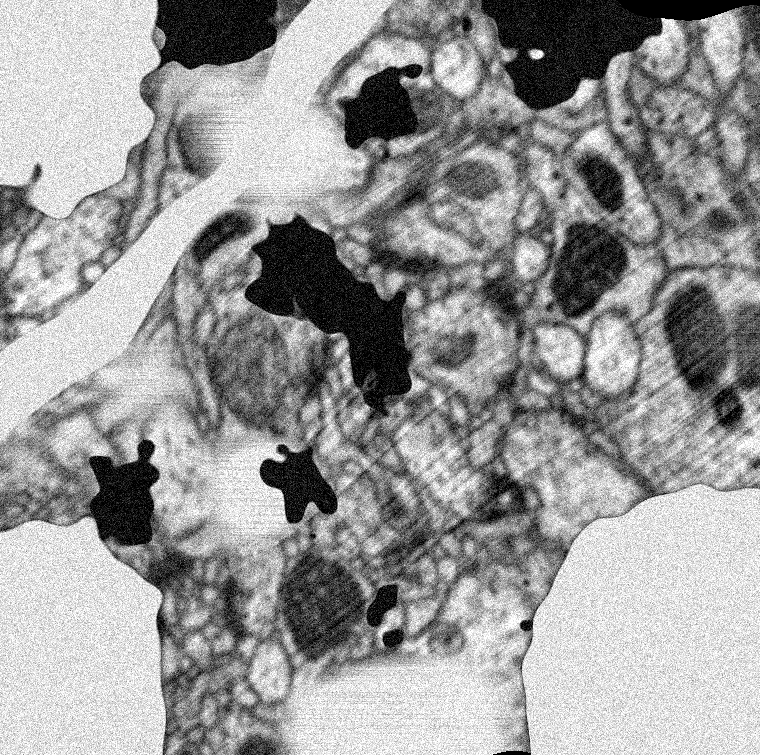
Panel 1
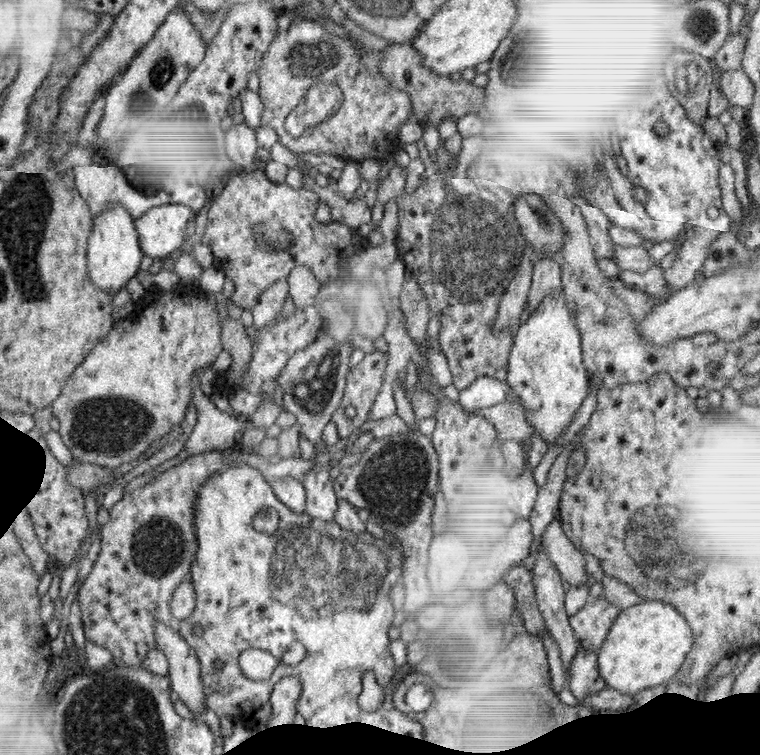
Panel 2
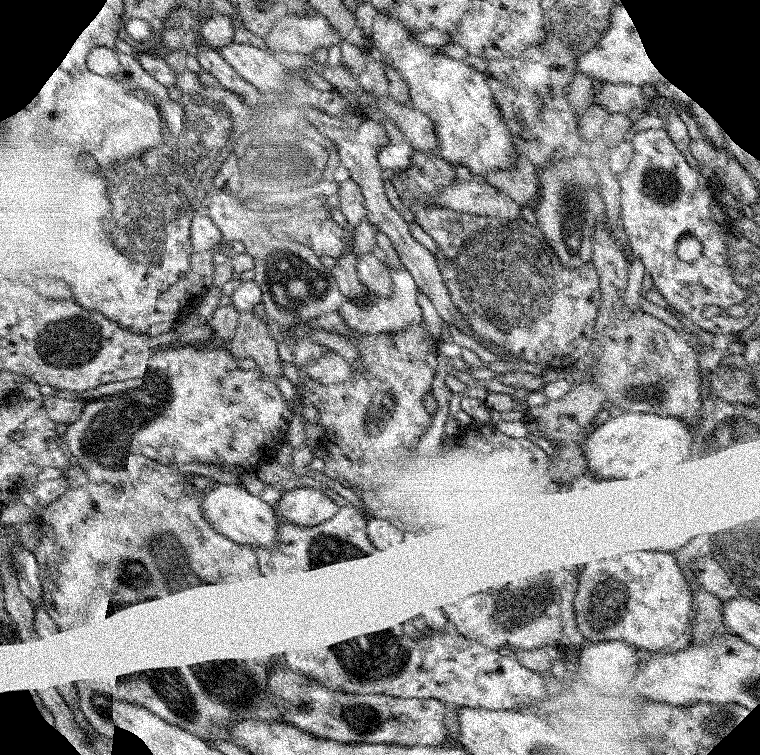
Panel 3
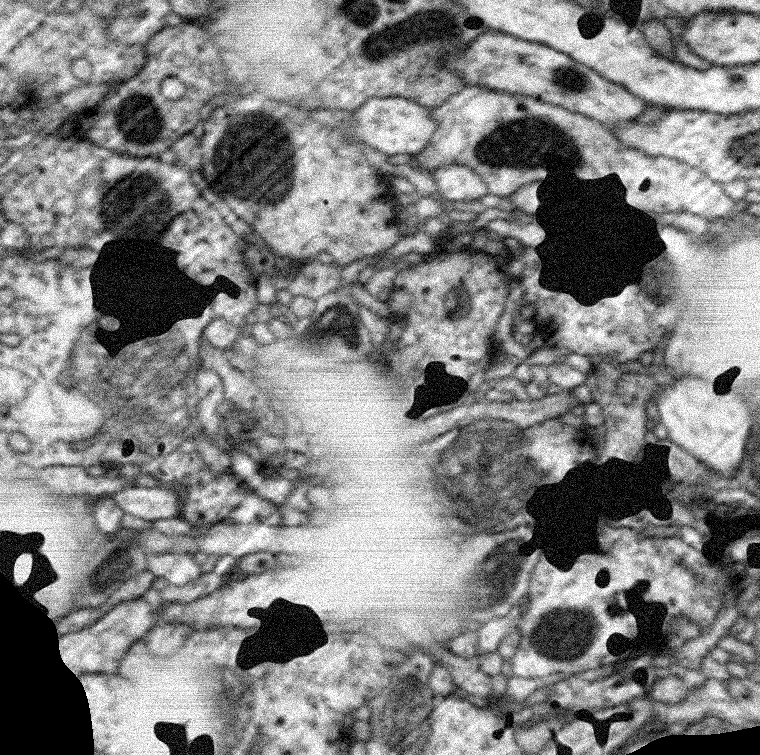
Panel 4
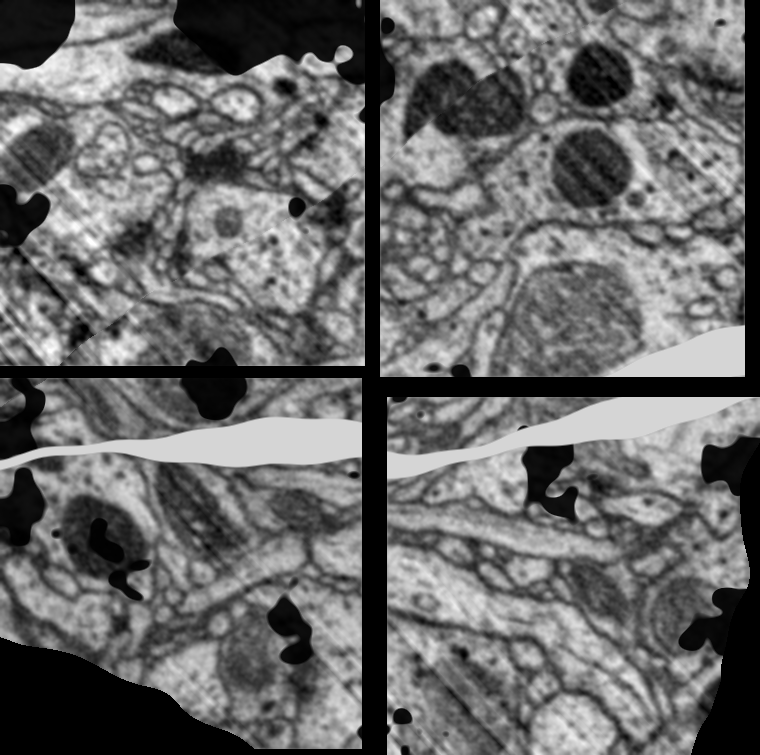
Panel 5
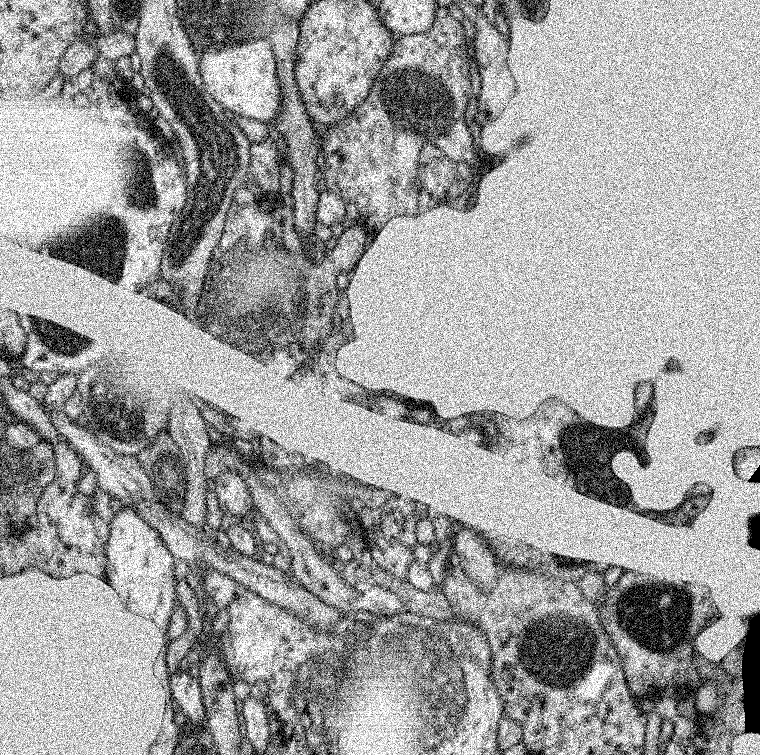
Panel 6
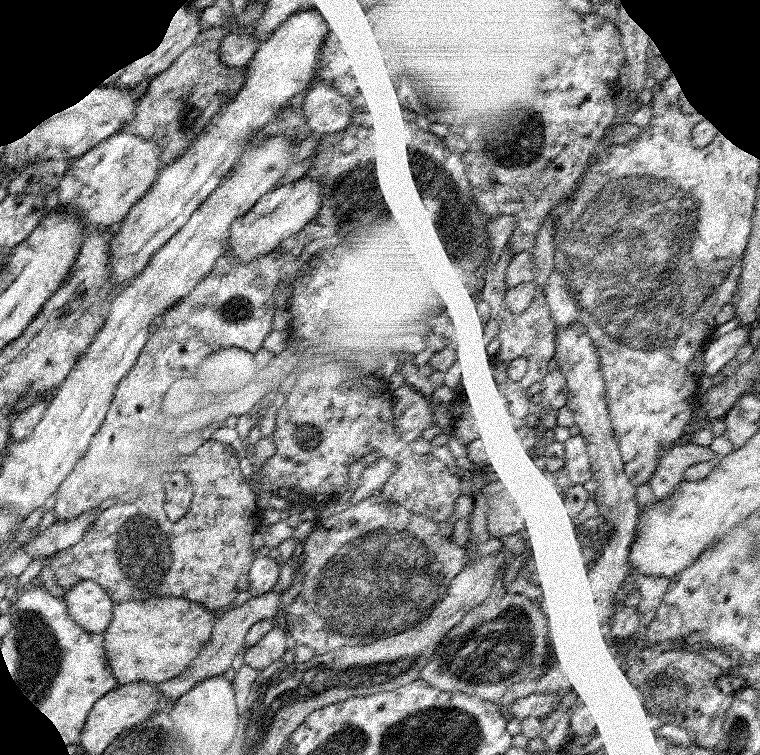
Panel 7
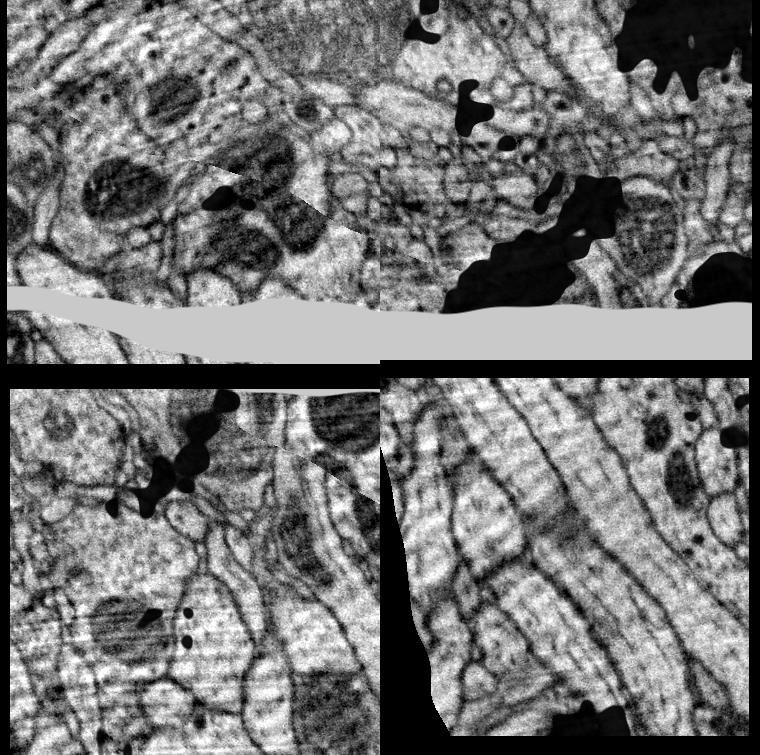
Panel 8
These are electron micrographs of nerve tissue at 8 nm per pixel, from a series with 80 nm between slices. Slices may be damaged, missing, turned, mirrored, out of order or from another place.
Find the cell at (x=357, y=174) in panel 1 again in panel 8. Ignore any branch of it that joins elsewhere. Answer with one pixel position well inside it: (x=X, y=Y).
(x=313, y=641)

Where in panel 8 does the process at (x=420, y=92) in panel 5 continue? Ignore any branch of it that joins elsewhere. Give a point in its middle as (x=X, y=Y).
(x=299, y=211)

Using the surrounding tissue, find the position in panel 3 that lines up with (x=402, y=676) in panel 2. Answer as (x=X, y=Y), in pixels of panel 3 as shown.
(x=140, y=57)

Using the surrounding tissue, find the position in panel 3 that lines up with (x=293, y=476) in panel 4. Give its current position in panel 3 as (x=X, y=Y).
(x=349, y=158)

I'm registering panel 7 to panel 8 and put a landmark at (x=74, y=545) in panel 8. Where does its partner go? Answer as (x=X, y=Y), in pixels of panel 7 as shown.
(x=201, y=484)

